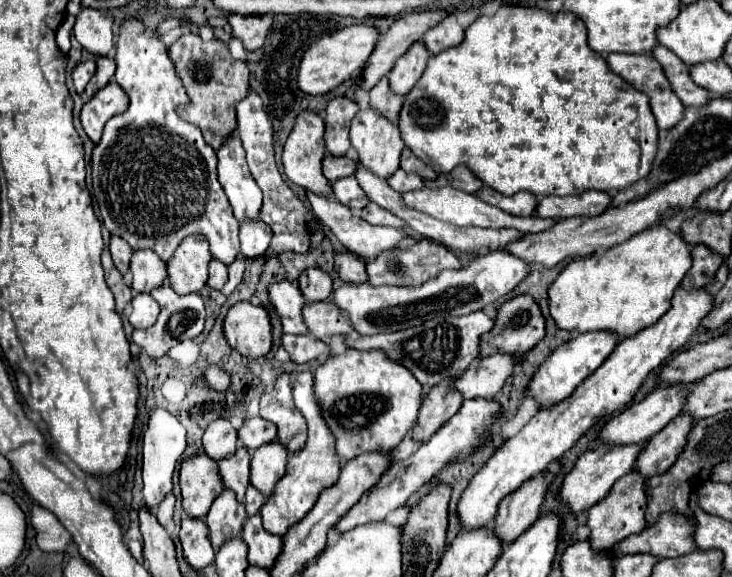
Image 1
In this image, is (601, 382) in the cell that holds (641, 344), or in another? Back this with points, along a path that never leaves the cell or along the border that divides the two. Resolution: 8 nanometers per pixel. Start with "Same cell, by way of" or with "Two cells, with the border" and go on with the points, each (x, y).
Same cell, by way of (620, 368)

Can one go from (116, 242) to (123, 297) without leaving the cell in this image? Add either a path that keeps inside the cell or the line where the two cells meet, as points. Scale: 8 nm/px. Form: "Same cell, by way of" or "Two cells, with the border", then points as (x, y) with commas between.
Two cells, with the border (108, 247), (113, 262), (117, 267), (117, 270), (119, 270), (119, 272), (125, 278), (127, 278)

